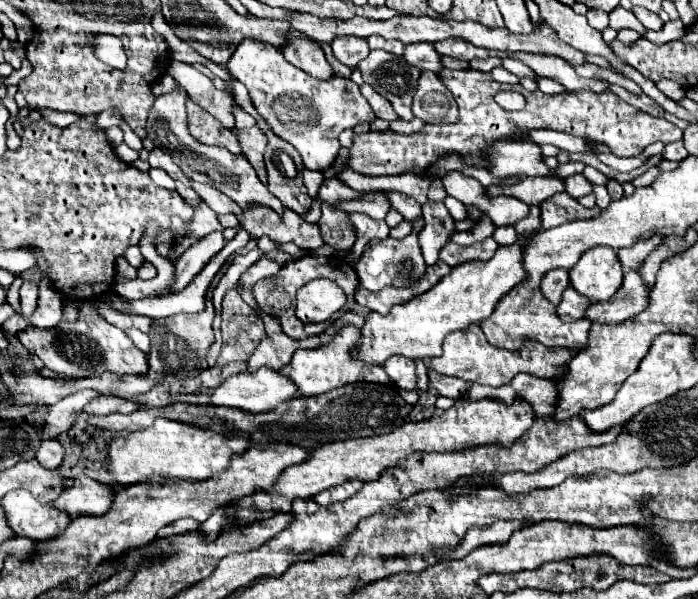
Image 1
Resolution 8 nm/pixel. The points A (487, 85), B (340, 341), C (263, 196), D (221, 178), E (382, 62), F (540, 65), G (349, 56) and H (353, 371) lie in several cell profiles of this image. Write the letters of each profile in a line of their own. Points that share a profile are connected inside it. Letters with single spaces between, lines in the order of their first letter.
A
B H
C D
E
F
G

